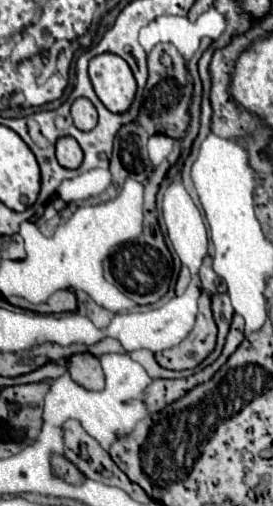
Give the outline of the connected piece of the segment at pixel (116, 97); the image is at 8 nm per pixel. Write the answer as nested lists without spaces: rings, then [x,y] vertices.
[[[113,53],[97,55],[89,61],[91,83],[99,101],[113,113],[121,115],[129,111],[137,83],[125,59]]]

